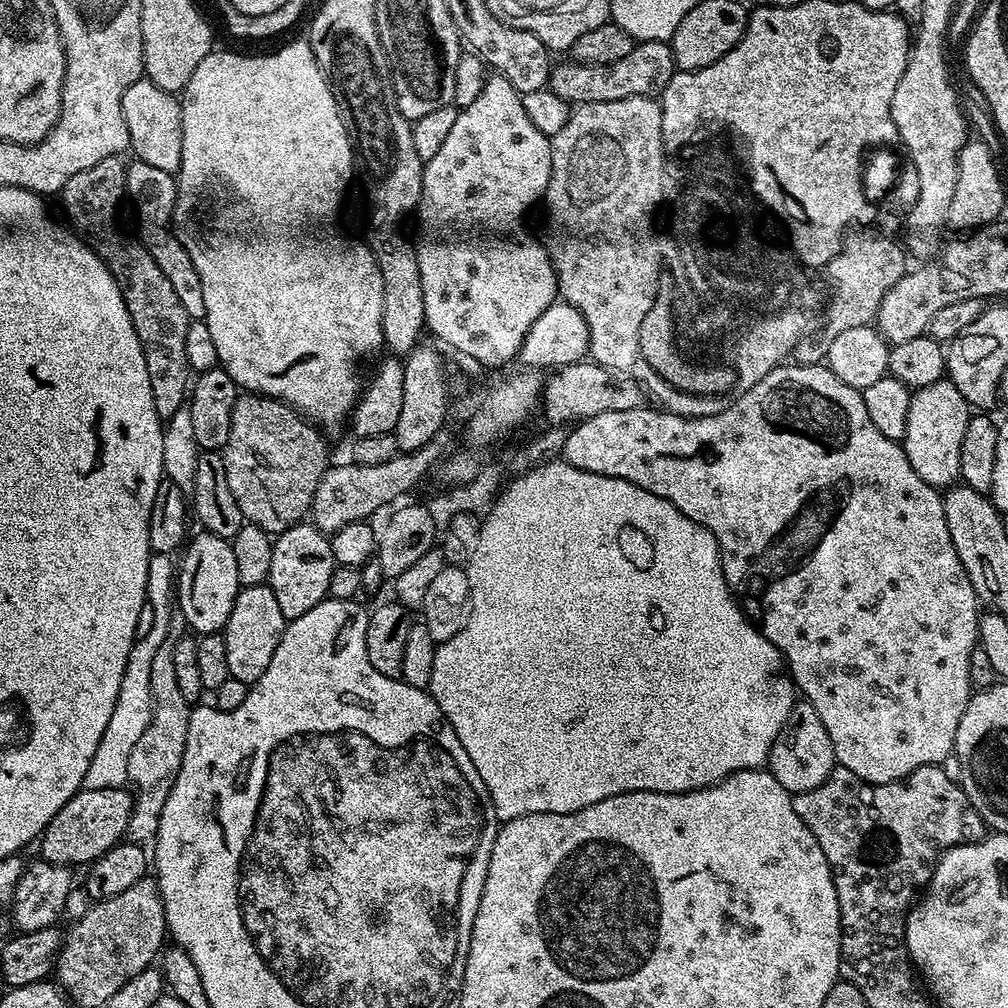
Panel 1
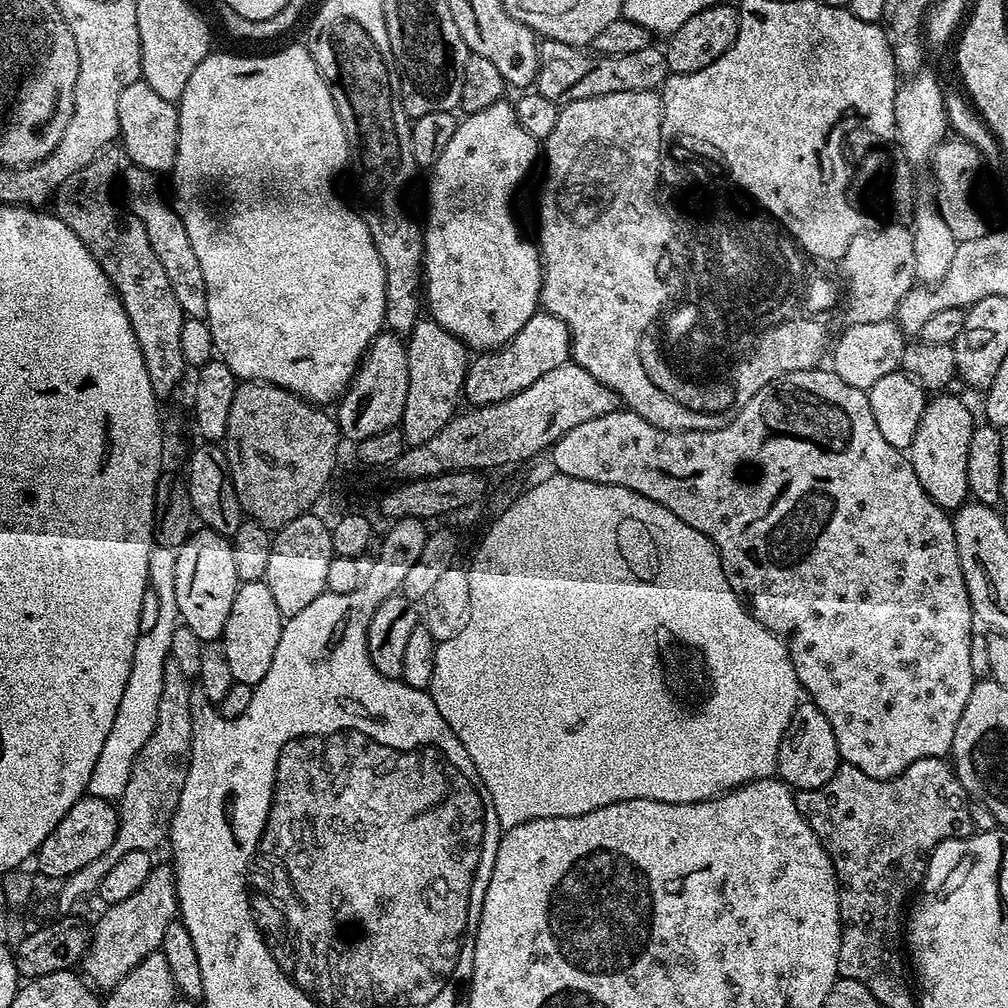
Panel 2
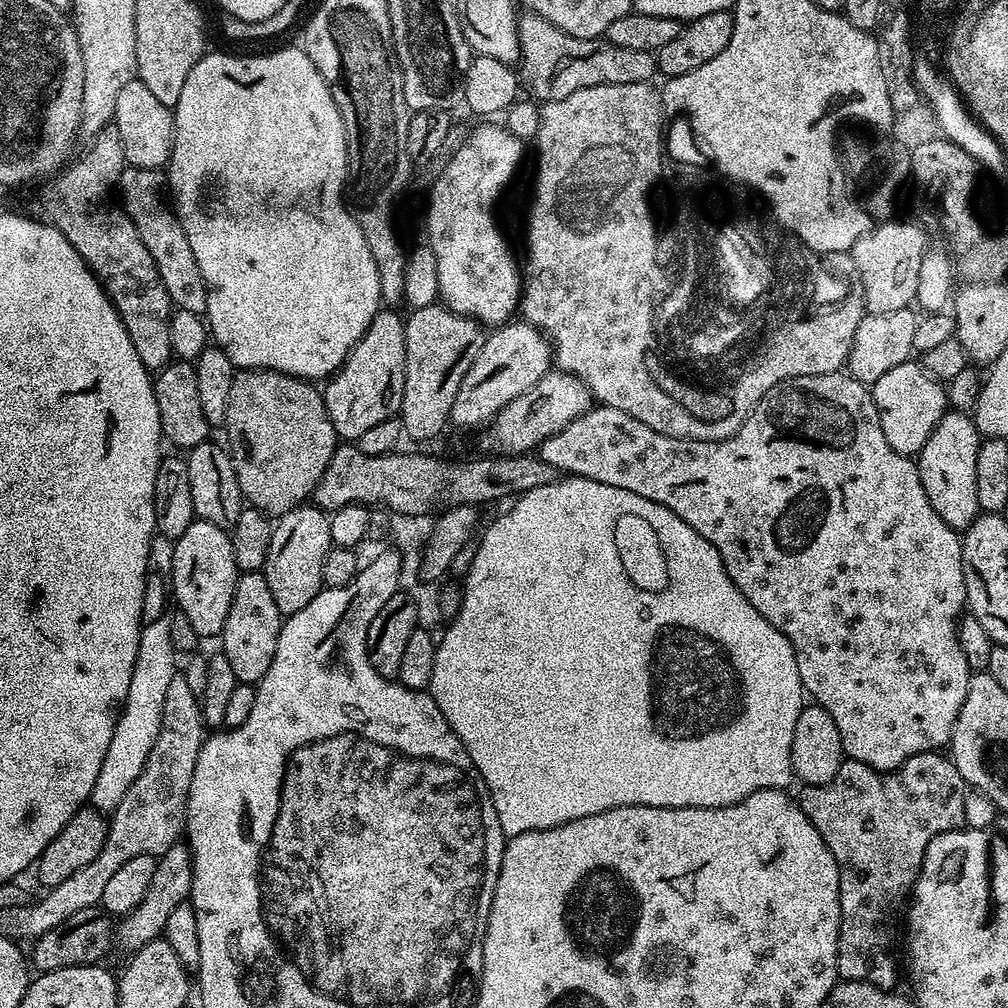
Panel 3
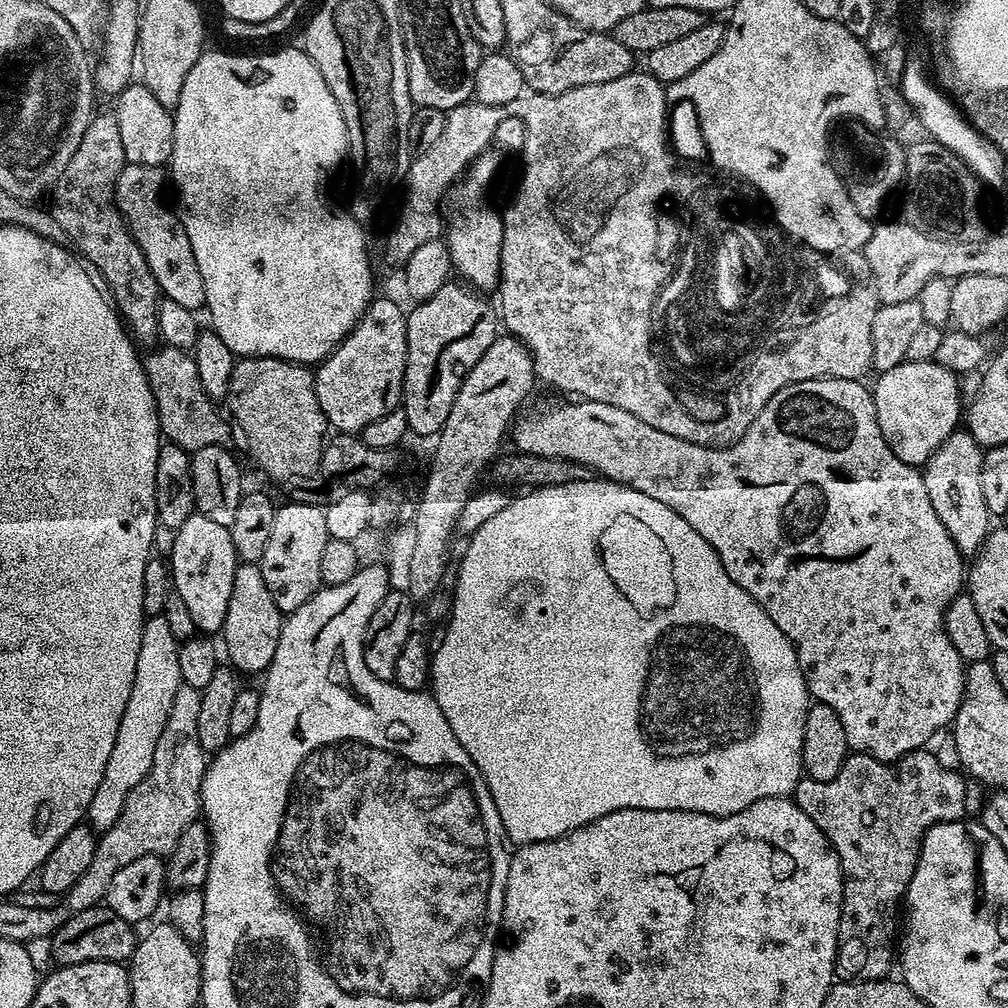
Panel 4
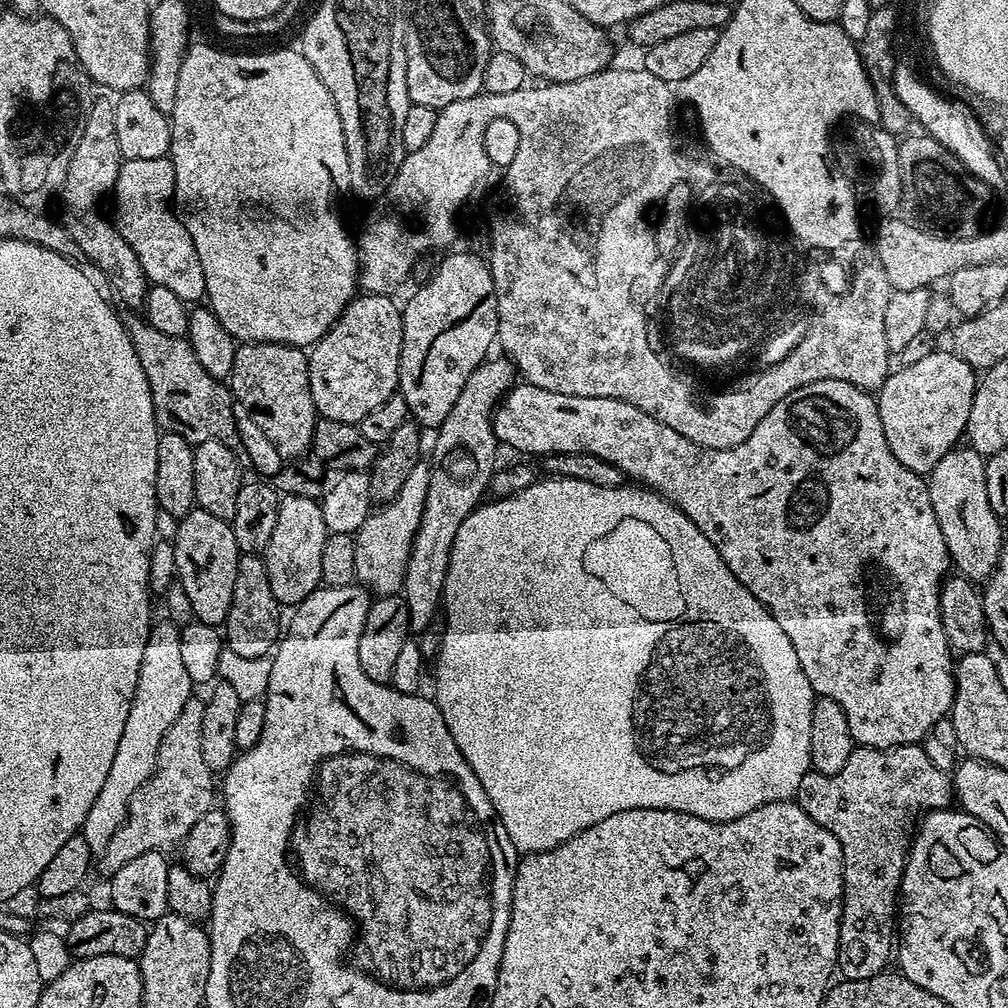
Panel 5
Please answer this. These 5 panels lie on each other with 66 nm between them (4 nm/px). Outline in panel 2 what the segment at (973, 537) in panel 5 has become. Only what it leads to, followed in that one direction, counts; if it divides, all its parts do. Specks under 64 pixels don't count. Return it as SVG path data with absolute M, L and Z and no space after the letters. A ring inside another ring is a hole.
M948 394L933 395L925 403L920 425L906 455L928 497L942 509L955 510L961 508L970 496L966 482L966 454L970 454L974 421L971 410L958 397L944 395Z

